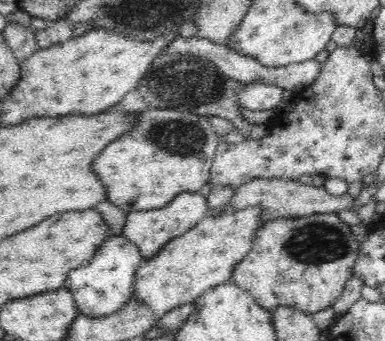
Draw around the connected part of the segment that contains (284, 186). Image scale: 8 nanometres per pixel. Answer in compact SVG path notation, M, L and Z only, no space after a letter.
M253 178L246 184L236 186L234 196L230 201L230 210L241 210L250 207L262 209L260 217L264 221L279 218L307 217L316 213L337 214L342 209L350 210L356 197L345 193L340 196L329 194L323 186L315 186L312 183L303 184L299 180L282 180L279 178Z

